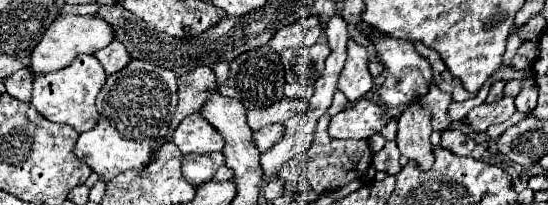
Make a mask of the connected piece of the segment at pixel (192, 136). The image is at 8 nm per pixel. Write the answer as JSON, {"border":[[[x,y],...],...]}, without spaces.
{"border":[[[201,111],[191,113],[185,117],[179,127],[173,133],[173,143],[179,147],[181,153],[211,153],[211,151],[221,151],[225,145],[225,139],[205,117]]]}

